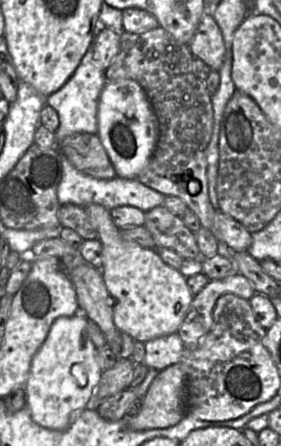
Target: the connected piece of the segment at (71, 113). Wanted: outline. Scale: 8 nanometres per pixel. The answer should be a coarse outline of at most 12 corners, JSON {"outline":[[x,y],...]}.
{"outline":[[91,43],[60,89],[46,98],[56,110],[57,149],[76,132],[97,134],[98,101],[106,83]]}

